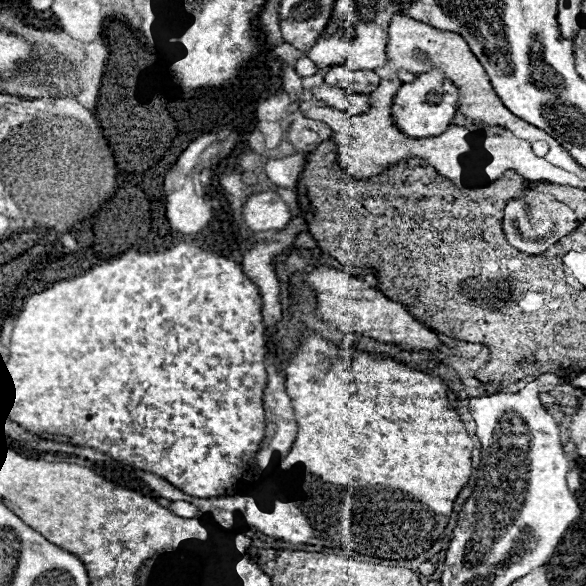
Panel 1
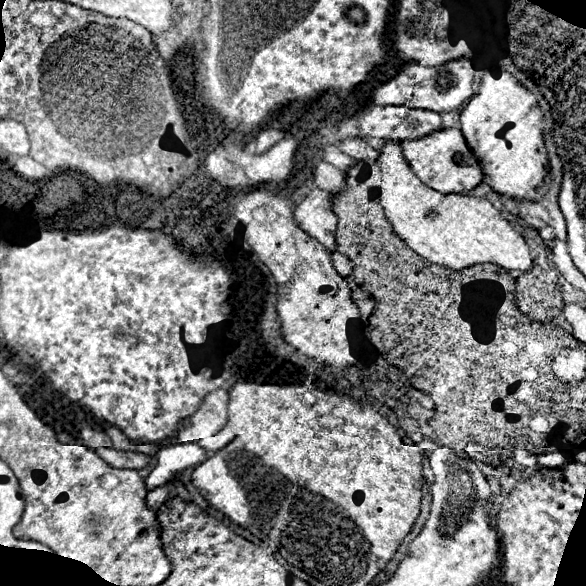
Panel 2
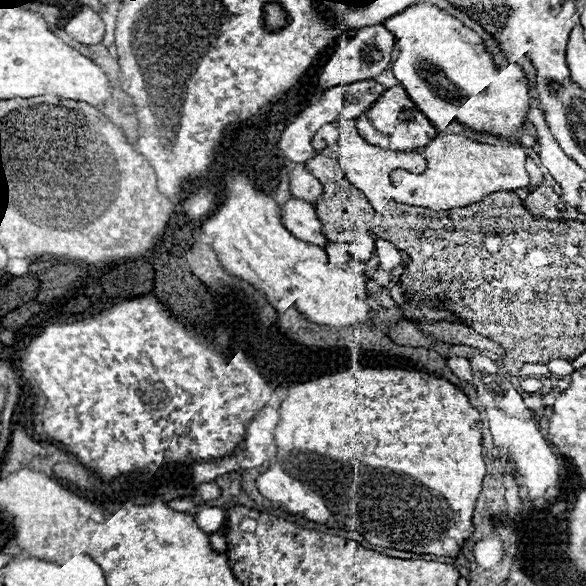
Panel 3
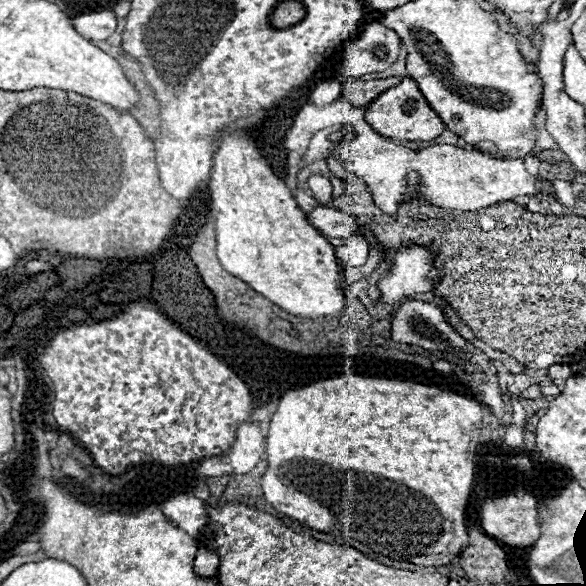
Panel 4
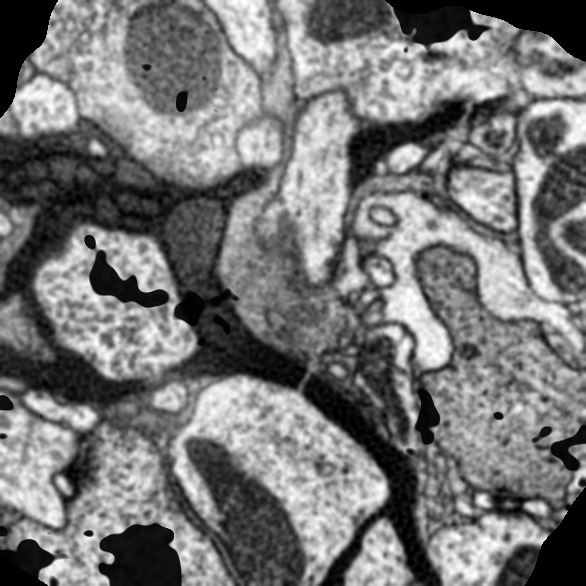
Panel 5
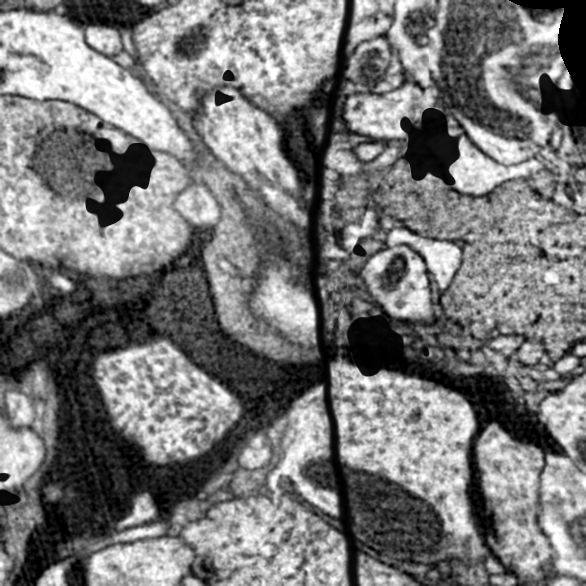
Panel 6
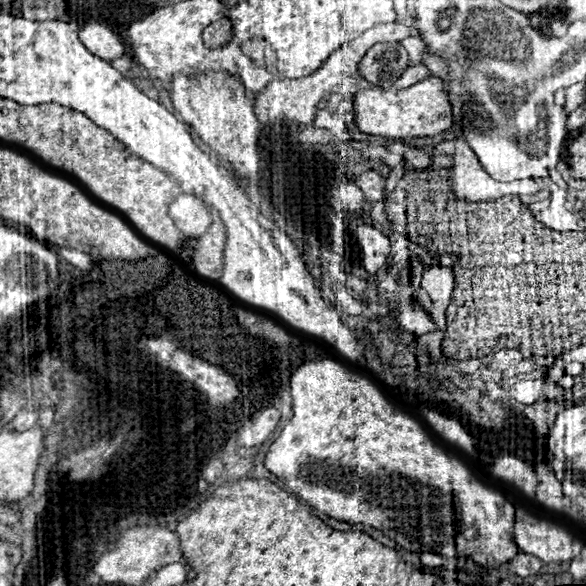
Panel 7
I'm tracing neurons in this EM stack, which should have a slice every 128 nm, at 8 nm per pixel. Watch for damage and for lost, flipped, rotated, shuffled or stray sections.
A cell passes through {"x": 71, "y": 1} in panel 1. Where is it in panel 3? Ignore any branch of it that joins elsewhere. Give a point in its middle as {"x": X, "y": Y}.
{"x": 86, "y": 27}

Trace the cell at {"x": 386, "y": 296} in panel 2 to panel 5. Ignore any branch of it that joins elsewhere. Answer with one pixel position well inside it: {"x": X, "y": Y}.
{"x": 518, "y": 419}

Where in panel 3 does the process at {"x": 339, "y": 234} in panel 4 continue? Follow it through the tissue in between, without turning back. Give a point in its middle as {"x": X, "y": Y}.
{"x": 299, "y": 216}

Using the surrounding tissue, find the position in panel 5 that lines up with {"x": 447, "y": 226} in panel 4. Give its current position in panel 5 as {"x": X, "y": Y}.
{"x": 459, "y": 316}

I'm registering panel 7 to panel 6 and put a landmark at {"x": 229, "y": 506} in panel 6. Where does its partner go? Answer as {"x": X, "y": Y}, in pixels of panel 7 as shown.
{"x": 225, "y": 489}

